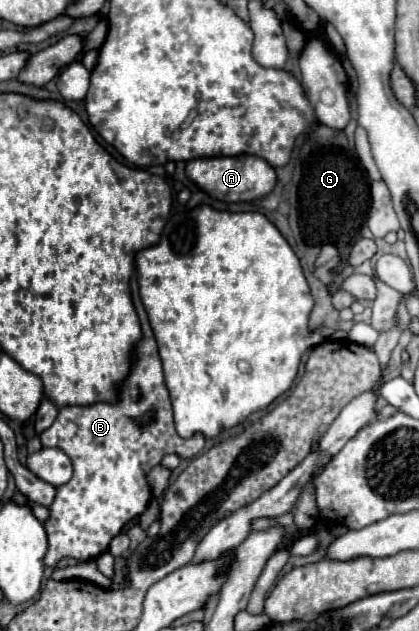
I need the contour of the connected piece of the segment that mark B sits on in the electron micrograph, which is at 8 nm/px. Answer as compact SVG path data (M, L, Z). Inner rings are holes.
M132 281L132 299L140 319L142 337L132 351L130 373L120 381L116 401L64 405L52 427L40 433L44 447L60 447L74 465L72 479L58 487L56 499L50 505L50 519L44 523L48 533L44 563L48 567L54 567L62 557L90 561L104 553L124 525L146 509L152 497L152 489L146 479L148 471L168 453L192 459L204 449L202 435L182 439L174 429L170 397L162 377L162 363L136 281ZM148 413L152 413L152 421L148 425L140 425L142 417Z

